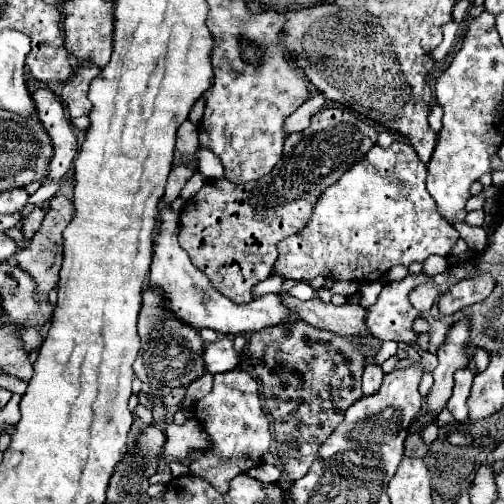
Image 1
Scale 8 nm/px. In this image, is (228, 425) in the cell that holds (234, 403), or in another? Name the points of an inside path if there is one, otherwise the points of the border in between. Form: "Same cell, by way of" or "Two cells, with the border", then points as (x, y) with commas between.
Same cell, by way of (237, 414)

